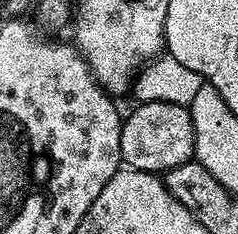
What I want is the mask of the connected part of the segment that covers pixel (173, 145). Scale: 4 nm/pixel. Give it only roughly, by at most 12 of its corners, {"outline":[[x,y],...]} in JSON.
{"outline":[[138,102],[125,113],[125,167],[164,174],[194,159],[190,109]]}

